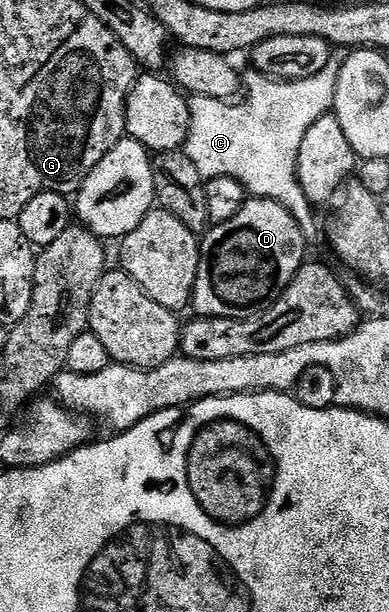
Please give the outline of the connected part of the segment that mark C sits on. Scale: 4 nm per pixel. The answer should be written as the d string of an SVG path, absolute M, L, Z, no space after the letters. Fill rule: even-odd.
M333 51L330 62L314 78L273 80L259 74L245 75L243 96L239 102L194 96L188 100L190 130L182 151L198 166L205 181L234 178L244 191L262 200L278 202L298 222L305 245L325 243L325 229L316 221L313 201L302 190L298 169L302 138L308 136L314 122L325 119L334 109L338 74L345 53Z

